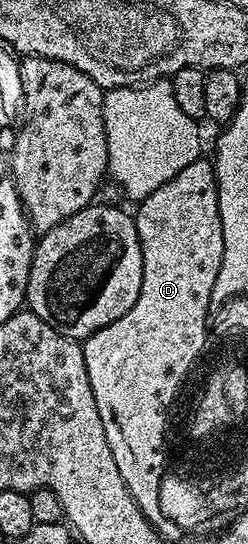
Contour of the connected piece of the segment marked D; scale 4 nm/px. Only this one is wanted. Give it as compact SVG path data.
M206 157L194 159L181 169L181 173L177 173L177 177L165 181L161 189L149 193L138 207L139 212L134 212L133 218L143 258L141 293L125 317L105 325L105 329L82 340L82 344L89 385L93 385L93 401L97 401L97 413L101 413L105 441L109 441L113 461L117 461L117 473L121 473L121 481L125 481L133 501L139 501L144 517L159 525L164 522L158 504L162 410L192 357L209 342L207 310L211 307L211 294L215 295L217 291L217 273L221 273L221 257L225 253L214 162Z

